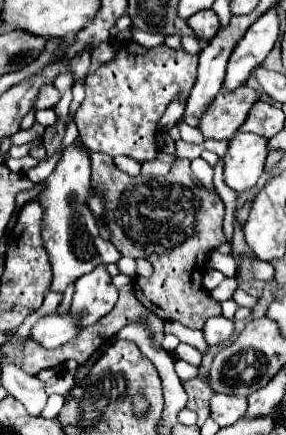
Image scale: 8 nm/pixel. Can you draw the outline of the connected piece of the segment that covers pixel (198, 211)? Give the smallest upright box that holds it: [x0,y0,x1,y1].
[89,152,227,330]

